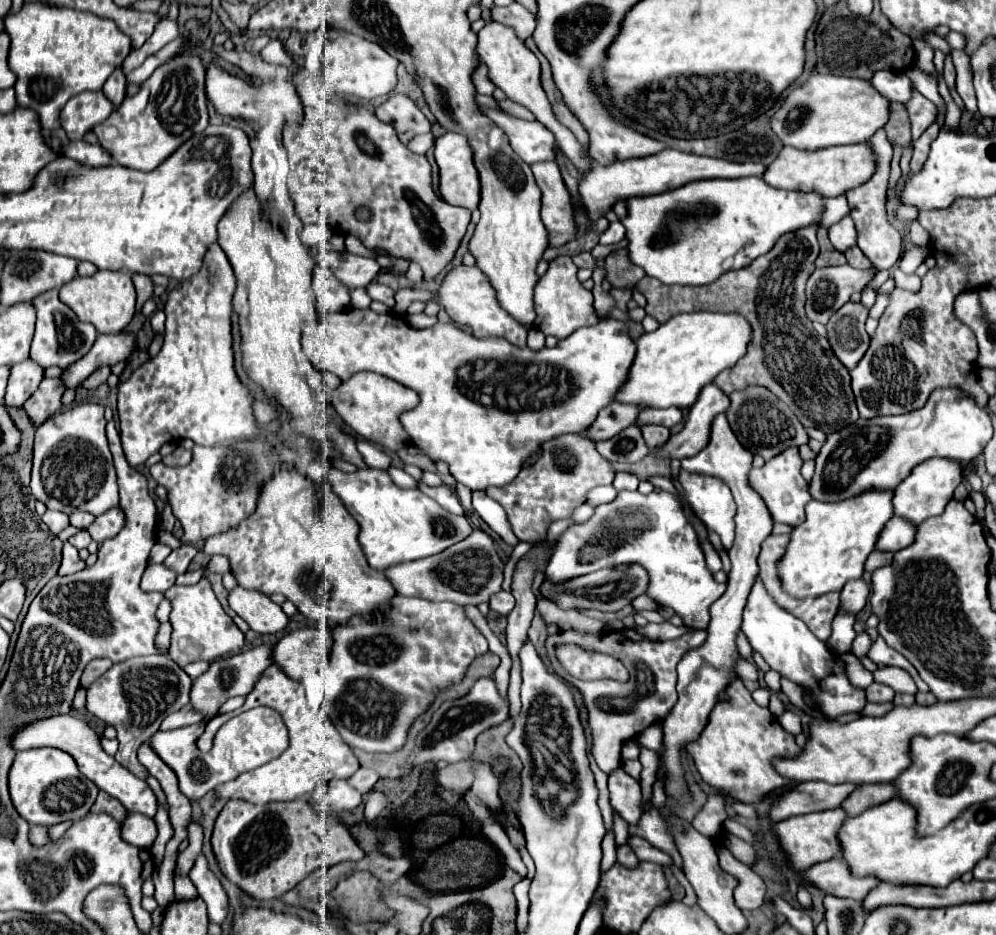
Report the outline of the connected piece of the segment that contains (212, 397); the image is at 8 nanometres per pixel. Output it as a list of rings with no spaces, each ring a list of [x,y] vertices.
[[[213,243],[205,257],[203,257],[203,265],[199,269],[197,275],[181,281],[177,287],[173,287],[169,293],[167,293],[167,301],[165,301],[165,315],[167,315],[167,321],[165,321],[165,341],[163,341],[163,347],[161,351],[147,359],[143,365],[139,365],[131,377],[123,383],[119,383],[119,389],[117,389],[117,415],[119,415],[119,433],[121,433],[121,443],[123,443],[123,451],[125,451],[125,457],[127,457],[127,463],[131,467],[139,467],[143,465],[153,453],[157,453],[161,449],[163,443],[169,443],[169,441],[179,441],[179,439],[193,439],[197,445],[217,445],[217,443],[227,443],[227,441],[233,441],[233,439],[255,439],[259,437],[259,427],[257,427],[257,421],[251,413],[251,403],[253,403],[253,397],[249,395],[249,391],[239,383],[235,371],[233,371],[233,351],[231,351],[231,295],[235,291],[235,275],[233,275],[233,269],[223,253],[223,249]]]

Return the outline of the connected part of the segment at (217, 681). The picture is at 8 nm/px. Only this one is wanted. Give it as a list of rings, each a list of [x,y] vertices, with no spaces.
[[[259,645],[253,649],[247,649],[243,653],[237,653],[229,659],[221,659],[221,661],[213,661],[209,665],[209,669],[193,679],[193,687],[191,687],[191,707],[205,715],[205,717],[213,717],[219,713],[219,707],[235,695],[247,695],[253,689],[253,683],[259,679],[259,675],[263,673],[265,667],[269,667],[271,661],[271,647],[267,645]]]

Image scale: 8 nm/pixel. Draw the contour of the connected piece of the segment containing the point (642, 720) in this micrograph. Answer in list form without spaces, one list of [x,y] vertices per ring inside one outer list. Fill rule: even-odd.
[[[561,631],[555,635],[549,635],[545,641],[547,657],[555,669],[557,675],[561,675],[565,681],[575,685],[579,693],[583,695],[583,703],[589,713],[589,727],[591,727],[591,753],[599,765],[601,771],[611,773],[621,765],[621,743],[627,739],[637,737],[643,729],[647,729],[651,723],[665,719],[665,715],[671,711],[671,707],[677,703],[677,663],[681,661],[683,653],[699,647],[707,639],[707,631],[689,631],[677,639],[671,641],[653,641],[645,635],[637,635],[637,639],[631,639],[627,633],[585,633],[585,631]],[[559,643],[577,643],[581,647],[601,651],[607,655],[613,655],[619,659],[627,671],[631,673],[627,683],[613,683],[613,681],[579,681],[565,673],[559,663],[555,661],[553,647]]]

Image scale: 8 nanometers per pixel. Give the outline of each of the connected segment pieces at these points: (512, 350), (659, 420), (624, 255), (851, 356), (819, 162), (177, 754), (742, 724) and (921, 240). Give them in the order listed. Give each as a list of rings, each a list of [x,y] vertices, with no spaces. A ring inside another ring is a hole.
[[[349,309],[349,311],[341,311],[341,313],[329,313],[329,315],[321,315],[321,321],[319,321],[319,327],[315,331],[309,331],[303,335],[303,349],[305,353],[313,359],[315,367],[321,369],[321,371],[329,371],[329,373],[335,373],[339,375],[339,379],[345,379],[349,377],[351,373],[357,373],[357,371],[375,371],[375,373],[381,373],[397,383],[403,383],[405,387],[413,389],[417,395],[419,395],[419,405],[411,411],[405,411],[399,421],[403,425],[403,429],[407,431],[409,435],[409,441],[413,441],[413,445],[423,451],[427,457],[431,457],[433,461],[445,461],[449,465],[449,471],[451,475],[463,483],[465,487],[469,489],[479,489],[479,491],[485,491],[487,487],[503,487],[503,485],[509,485],[521,465],[541,449],[541,445],[545,441],[551,441],[553,437],[559,437],[559,435],[565,435],[565,433],[581,433],[585,431],[597,417],[597,413],[609,405],[613,401],[613,393],[619,389],[619,385],[627,379],[627,373],[629,373],[629,367],[631,367],[631,361],[635,357],[635,343],[633,339],[627,335],[627,323],[623,321],[617,321],[617,319],[607,319],[607,321],[599,321],[597,325],[593,327],[581,327],[577,329],[575,333],[571,333],[569,337],[561,339],[557,343],[557,347],[553,349],[547,349],[543,347],[541,351],[531,351],[529,347],[515,347],[515,345],[509,345],[509,341],[505,341],[503,337],[473,337],[471,333],[459,329],[457,325],[453,323],[435,323],[433,327],[429,329],[413,329],[407,325],[407,321],[403,319],[397,319],[393,317],[391,313],[385,313],[385,315],[377,315],[375,311],[371,309]]]
[[[643,409],[637,417],[637,425],[643,427],[645,423],[655,423],[655,425],[665,425],[665,427],[673,427],[681,421],[681,409]]]
[[[617,249],[609,253],[605,259],[605,267],[607,267],[607,281],[619,289],[633,287],[641,277],[645,277],[645,271],[629,261],[627,249]]]
[[[861,301],[845,303],[827,323],[829,343],[847,369],[853,369],[869,347],[869,335],[865,331],[867,315],[869,309]]]
[[[843,145],[843,147],[827,147],[819,151],[799,151],[793,147],[783,147],[777,159],[767,167],[763,179],[767,185],[775,189],[789,191],[815,191],[823,197],[839,197],[853,187],[865,183],[875,171],[875,155],[865,145]]]
[[[257,707],[235,715],[215,733],[211,751],[199,753],[195,741],[203,733],[204,726],[204,723],[195,723],[173,731],[158,730],[145,742],[175,772],[181,793],[189,801],[197,801],[215,785],[235,779],[241,773],[257,769],[265,765],[269,759],[279,757],[279,753],[283,753],[283,749],[289,743],[281,715],[269,707]]]
[[[733,681],[727,687],[727,699],[711,711],[709,723],[695,741],[685,745],[685,751],[691,755],[705,783],[715,789],[725,789],[737,801],[755,803],[765,793],[791,783],[773,771],[771,759],[777,755],[793,757],[801,749],[795,737],[781,728],[771,711],[759,707],[741,681]]]
[[[913,221],[911,223],[911,241],[913,241],[913,245],[919,245],[919,247],[925,247],[925,245],[929,245],[929,233],[917,223],[917,221]]]

